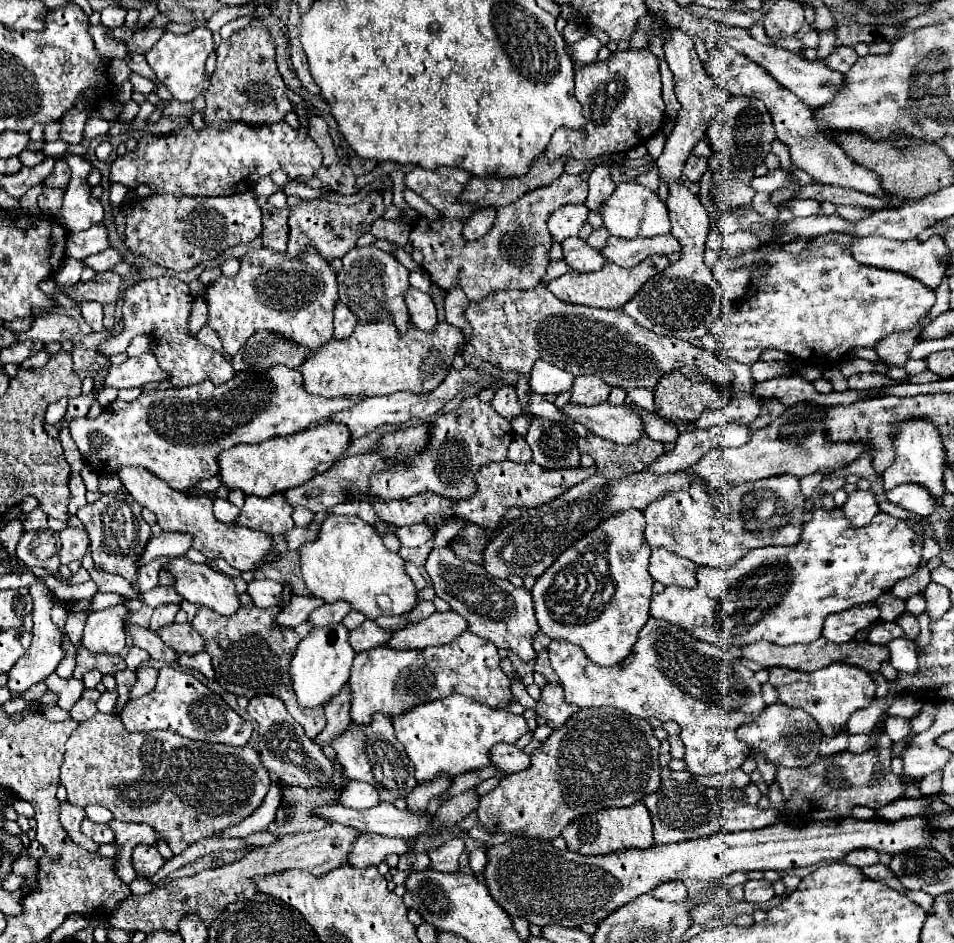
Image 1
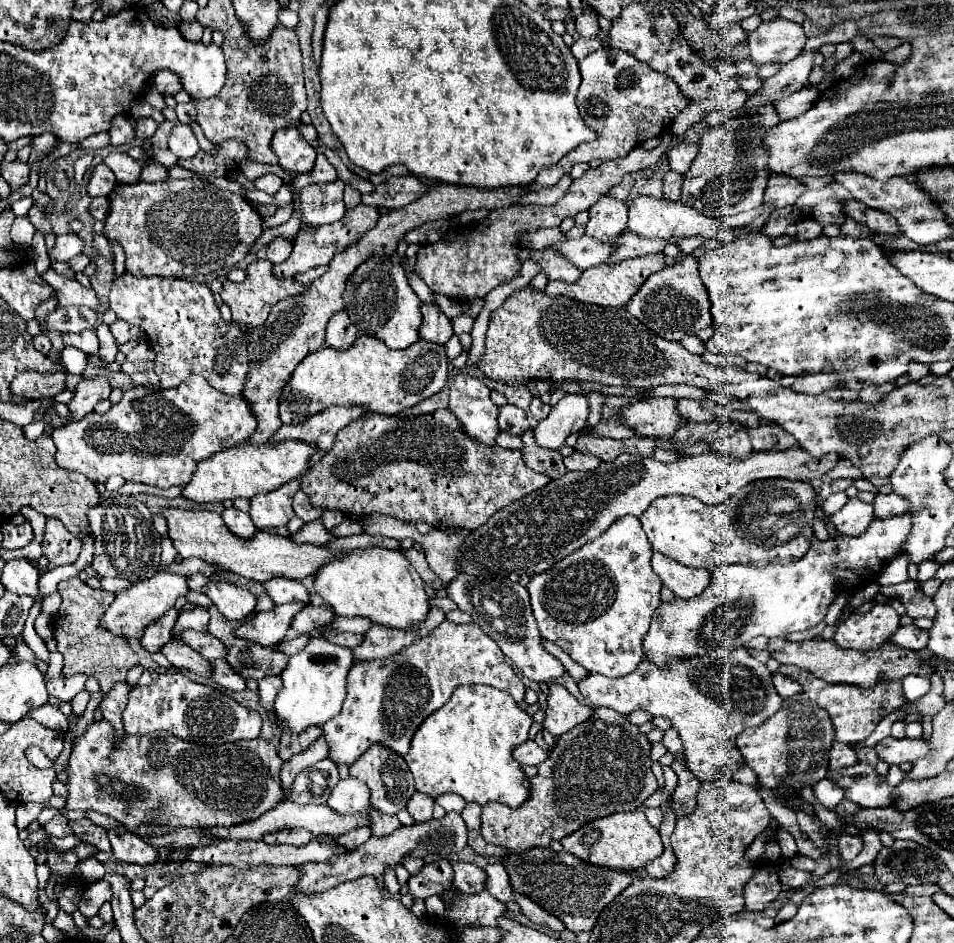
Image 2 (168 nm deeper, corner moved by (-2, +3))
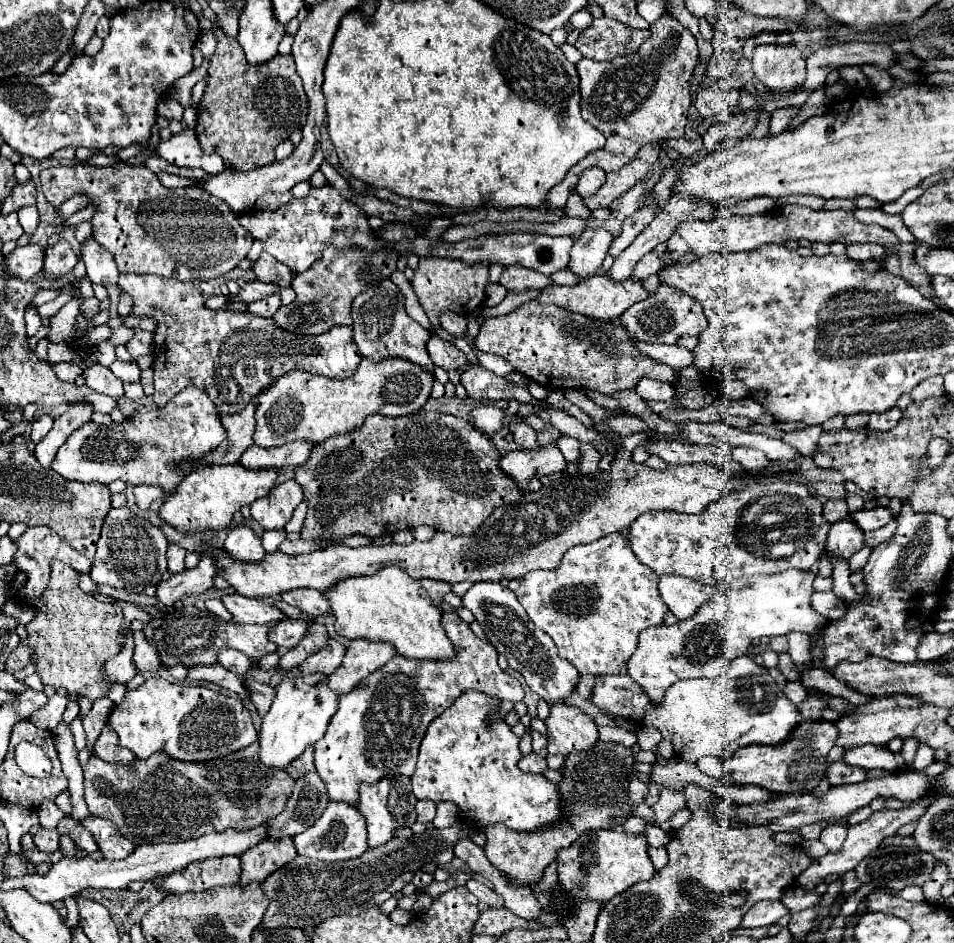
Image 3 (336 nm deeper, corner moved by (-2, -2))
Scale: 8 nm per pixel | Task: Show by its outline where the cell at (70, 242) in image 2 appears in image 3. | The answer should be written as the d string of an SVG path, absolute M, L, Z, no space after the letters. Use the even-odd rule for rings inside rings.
M38 245L16 247L10 255L6 255L4 271L16 279L32 279L44 265L44 251Z

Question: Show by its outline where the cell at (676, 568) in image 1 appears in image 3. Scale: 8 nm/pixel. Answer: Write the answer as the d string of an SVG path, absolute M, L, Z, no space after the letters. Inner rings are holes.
M660 575L660 597L678 619L692 617L714 597L714 591L716 589L710 585L702 585L680 575Z

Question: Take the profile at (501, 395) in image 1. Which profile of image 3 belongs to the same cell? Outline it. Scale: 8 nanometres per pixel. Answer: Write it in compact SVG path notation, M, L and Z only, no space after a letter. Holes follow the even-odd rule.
M516 419L512 425L510 425L510 431L514 435L514 443L520 447L520 449L538 449L540 443L536 439L536 431L524 421L524 419Z

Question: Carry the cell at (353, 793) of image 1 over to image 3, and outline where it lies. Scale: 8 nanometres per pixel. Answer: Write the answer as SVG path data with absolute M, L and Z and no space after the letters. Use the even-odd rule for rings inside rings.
M328 803L320 819L308 827L304 833L294 837L294 845L298 855L320 859L320 861L346 861L360 857L368 845L366 845L366 821L362 821L362 815L356 807L350 807L346 803Z

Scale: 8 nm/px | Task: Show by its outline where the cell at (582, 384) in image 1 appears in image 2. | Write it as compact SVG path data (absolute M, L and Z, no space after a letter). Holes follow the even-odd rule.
M566 394L548 414L546 420L542 420L536 428L536 442L542 448L558 450L566 436L580 432L586 426L590 414L588 398L584 394Z

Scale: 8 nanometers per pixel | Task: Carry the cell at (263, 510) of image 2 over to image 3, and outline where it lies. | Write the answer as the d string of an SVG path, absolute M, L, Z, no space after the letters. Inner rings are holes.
M294 479L284 481L278 487L274 487L266 497L250 505L252 517L264 529L282 529L302 499L302 487Z

